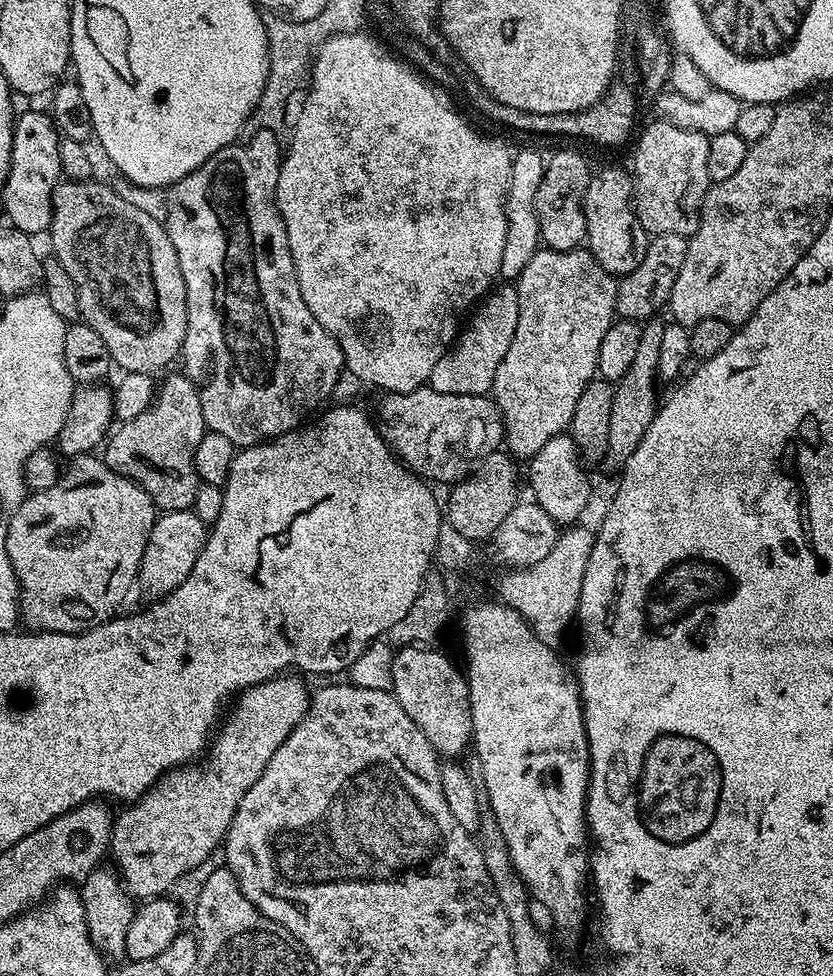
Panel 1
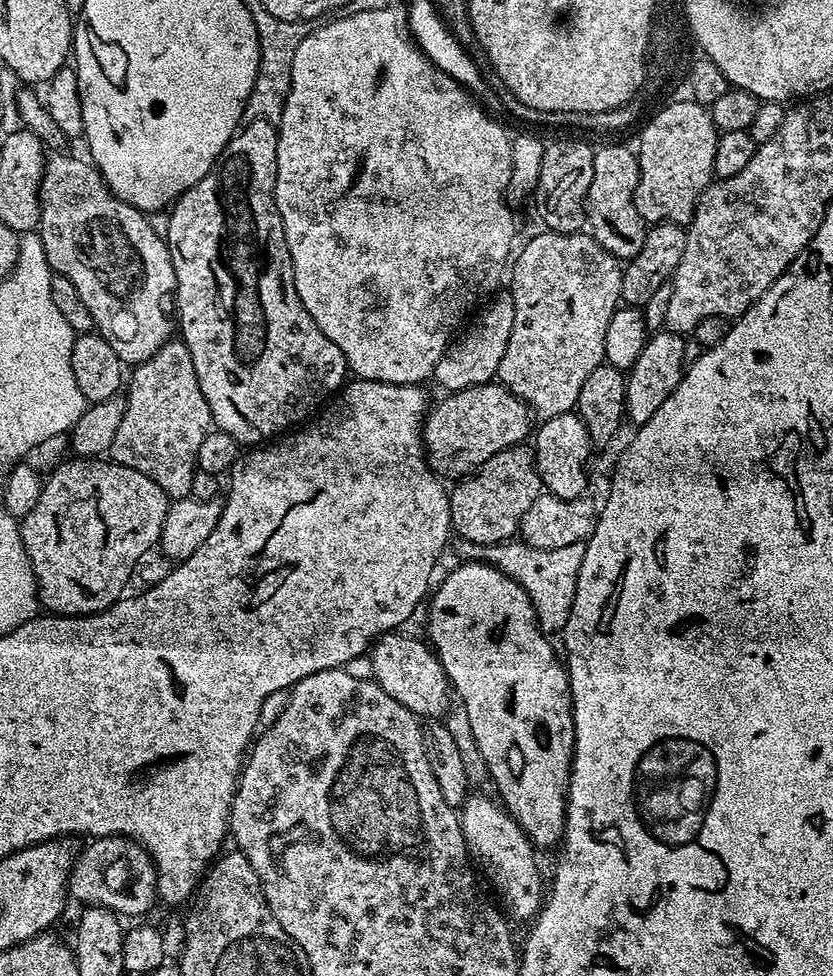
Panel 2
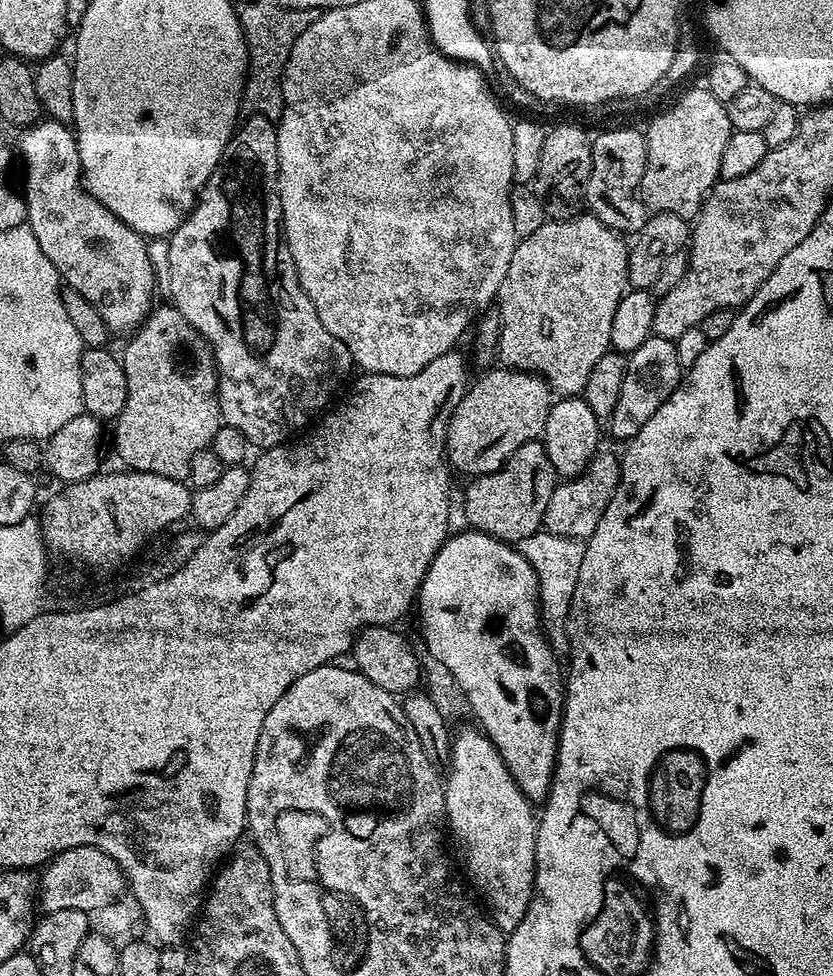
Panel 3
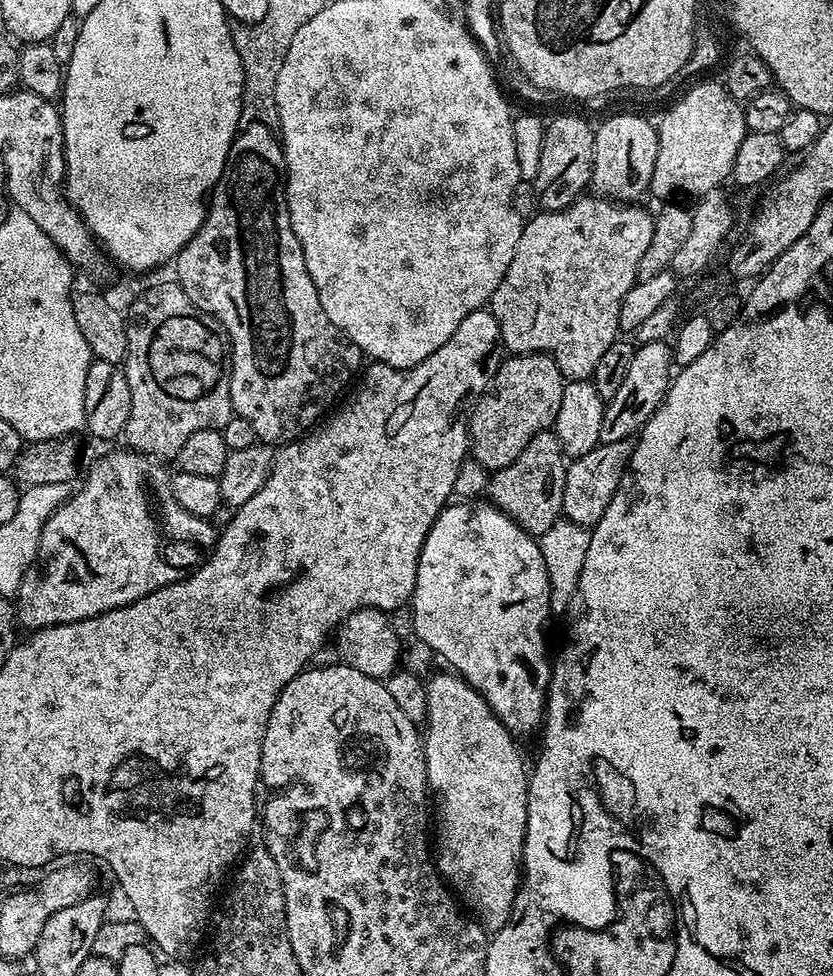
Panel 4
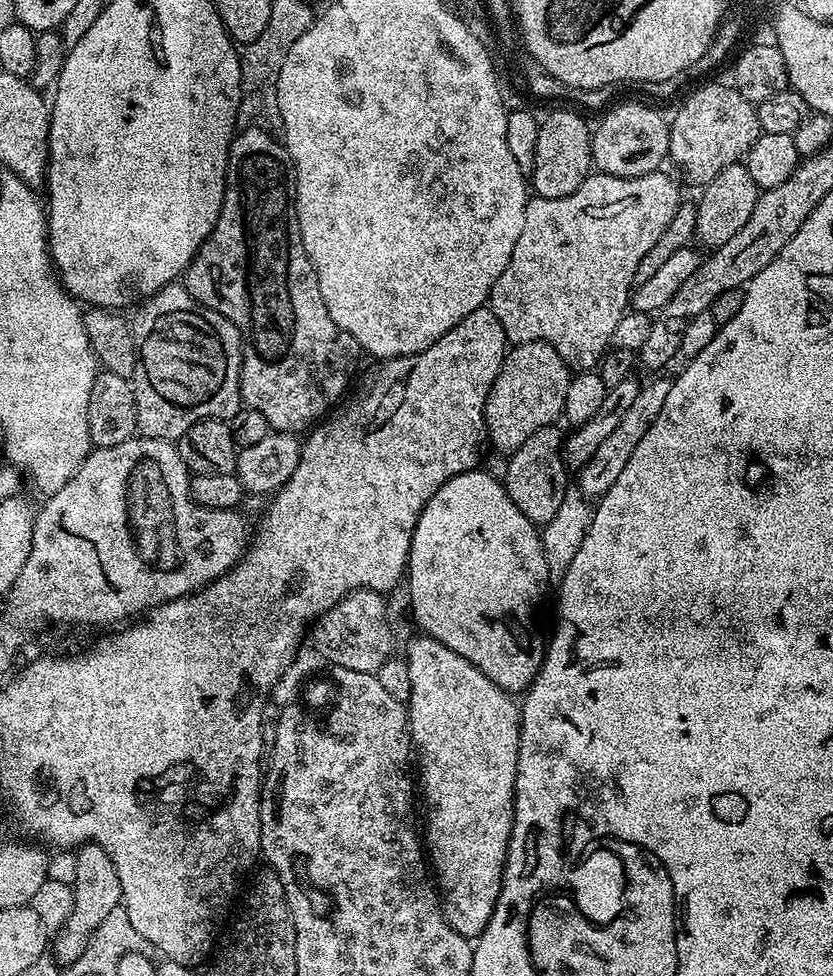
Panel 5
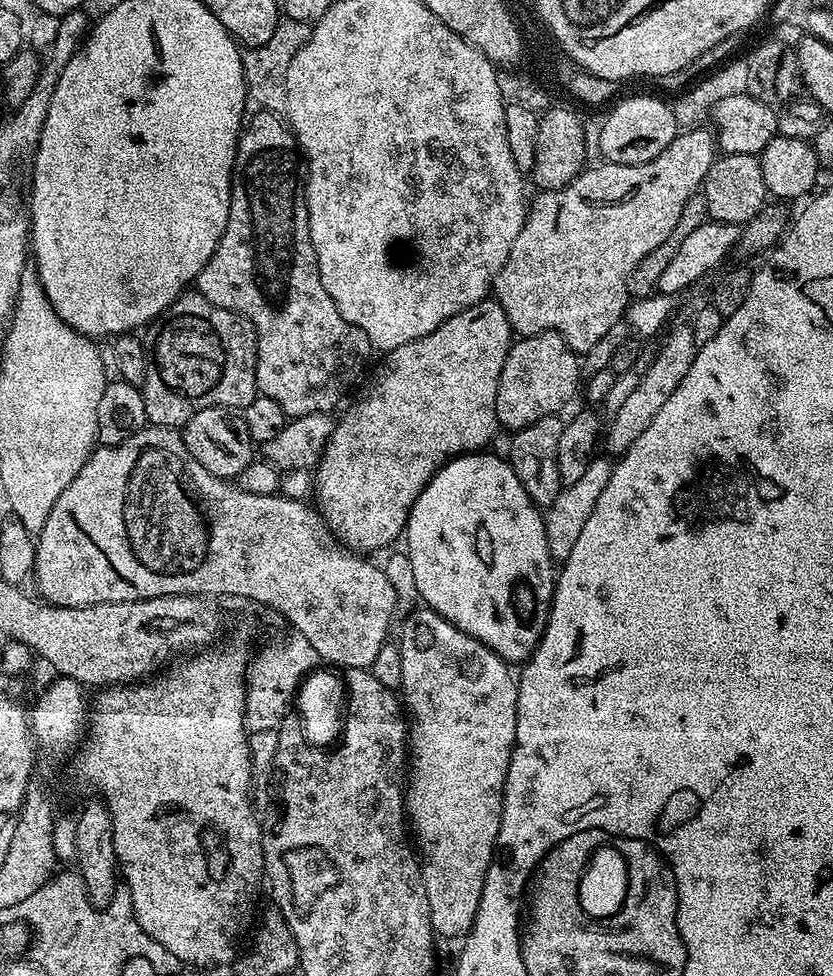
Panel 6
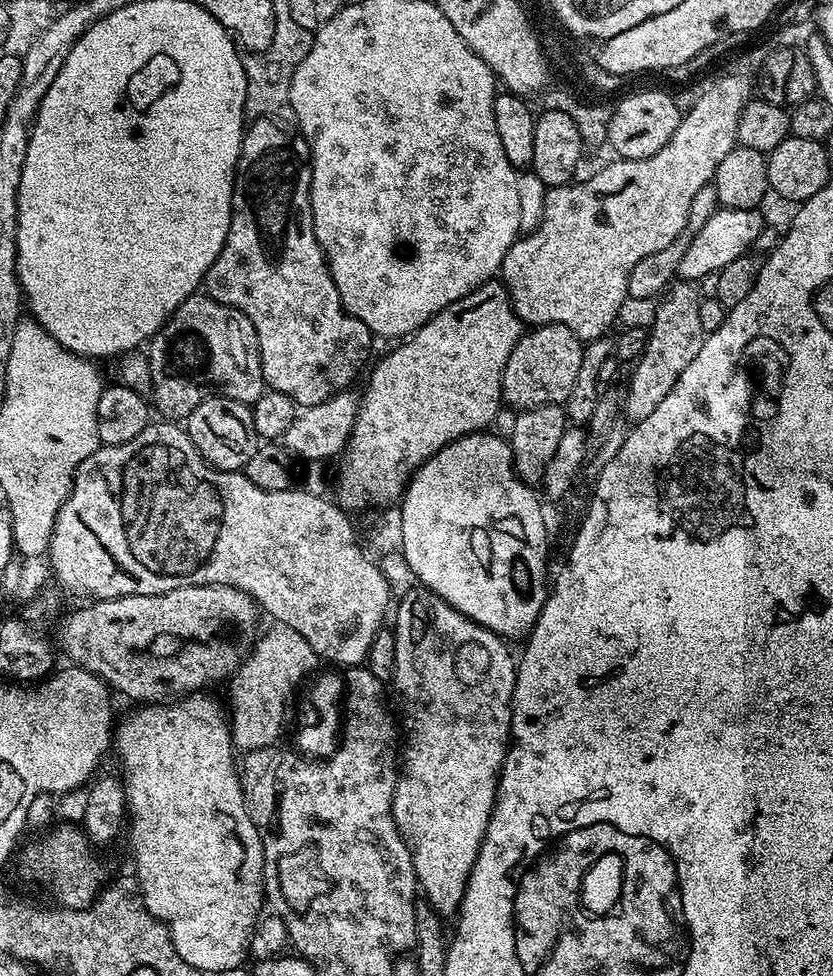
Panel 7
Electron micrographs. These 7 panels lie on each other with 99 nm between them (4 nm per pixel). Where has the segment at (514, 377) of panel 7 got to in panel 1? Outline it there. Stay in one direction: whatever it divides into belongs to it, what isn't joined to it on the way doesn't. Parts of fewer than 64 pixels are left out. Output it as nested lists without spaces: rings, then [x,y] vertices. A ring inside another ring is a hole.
[[[425,386],[415,388],[412,392],[384,392],[381,397],[376,416],[374,412],[379,435],[384,437],[385,444],[399,457],[403,467],[425,481],[437,480],[440,484],[451,486],[457,480],[464,479],[481,460],[504,444],[504,419],[500,417],[491,395],[442,394]]]

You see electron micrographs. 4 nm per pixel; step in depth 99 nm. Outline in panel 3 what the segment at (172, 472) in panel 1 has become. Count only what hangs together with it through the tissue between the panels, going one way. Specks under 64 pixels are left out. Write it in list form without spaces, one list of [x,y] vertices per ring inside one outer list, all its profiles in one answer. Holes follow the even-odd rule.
[[[171,306],[153,307],[130,339],[122,351],[128,393],[126,406],[114,421],[116,452],[125,469],[184,480],[194,454],[209,447],[222,426],[212,351]]]

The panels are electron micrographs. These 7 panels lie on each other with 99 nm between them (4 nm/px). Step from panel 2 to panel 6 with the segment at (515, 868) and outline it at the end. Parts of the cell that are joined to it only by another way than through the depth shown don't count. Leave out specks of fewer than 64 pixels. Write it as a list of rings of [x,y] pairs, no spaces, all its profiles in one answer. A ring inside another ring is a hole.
[[[420,606],[417,612],[405,618],[398,643],[402,654],[402,704],[410,717],[411,728],[410,771],[404,794],[406,820],[418,845],[433,933],[437,937],[463,938],[472,929],[484,879],[498,851],[496,839],[504,809],[506,774],[512,748],[516,745],[518,680],[508,669],[511,668],[509,661],[500,659],[484,645],[459,632],[427,606]]]

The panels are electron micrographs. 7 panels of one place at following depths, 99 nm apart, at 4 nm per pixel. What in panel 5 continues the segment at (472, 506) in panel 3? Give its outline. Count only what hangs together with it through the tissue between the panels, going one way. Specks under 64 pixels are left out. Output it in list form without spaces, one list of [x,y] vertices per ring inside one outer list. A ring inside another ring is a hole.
[[[553,426],[538,430],[538,434],[530,434],[526,442],[517,452],[511,453],[509,469],[502,479],[504,488],[510,494],[510,498],[526,518],[530,518],[533,524],[543,526],[549,524],[558,514],[558,506],[562,506],[568,488],[569,469],[564,462],[564,436],[559,432],[559,427]]]

